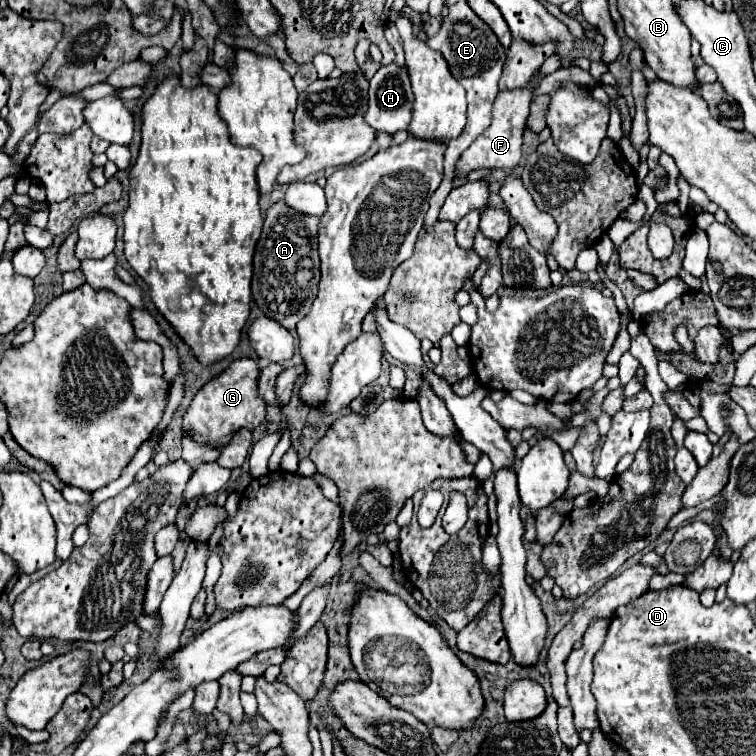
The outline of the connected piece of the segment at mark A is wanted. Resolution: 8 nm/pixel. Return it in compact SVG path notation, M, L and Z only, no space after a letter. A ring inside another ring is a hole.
M282 202L272 204L266 210L264 230L254 254L254 302L268 318L280 322L286 330L294 330L296 324L310 312L310 306L318 292L318 282L318 218L294 212Z

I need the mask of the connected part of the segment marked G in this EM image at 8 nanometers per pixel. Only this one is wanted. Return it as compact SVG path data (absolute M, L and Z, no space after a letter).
M240 358L234 360L220 376L206 382L184 414L182 434L192 436L192 440L198 444L212 444L212 448L222 448L238 428L252 430L262 424L266 404L256 394L258 370L260 366L252 358Z

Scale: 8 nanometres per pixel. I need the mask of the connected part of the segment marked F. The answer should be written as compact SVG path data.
M532 82L524 86L522 90L512 90L512 92L500 92L494 110L492 110L492 124L476 138L476 142L460 156L460 162L456 162L456 176L458 178L468 178L470 172L474 170L490 170L490 168L502 168L502 170L512 170L522 156L522 134L526 128L526 118L528 118L528 106L532 100Z

